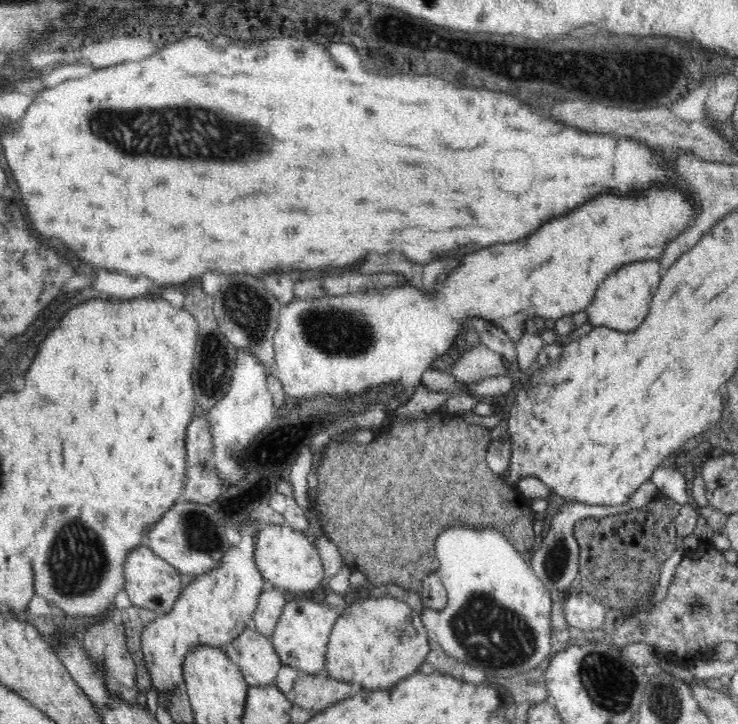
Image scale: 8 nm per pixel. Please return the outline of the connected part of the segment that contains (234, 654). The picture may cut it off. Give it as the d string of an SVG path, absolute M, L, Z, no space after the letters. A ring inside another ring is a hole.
M249 627L227 643L222 650L242 671L249 686L274 684L283 665L270 638Z

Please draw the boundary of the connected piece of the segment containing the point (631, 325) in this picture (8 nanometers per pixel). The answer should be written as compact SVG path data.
M636 262L615 269L596 288L596 294L585 310L588 313L588 323L594 327L604 326L625 333L636 330L648 314L658 284L660 284L658 262Z

